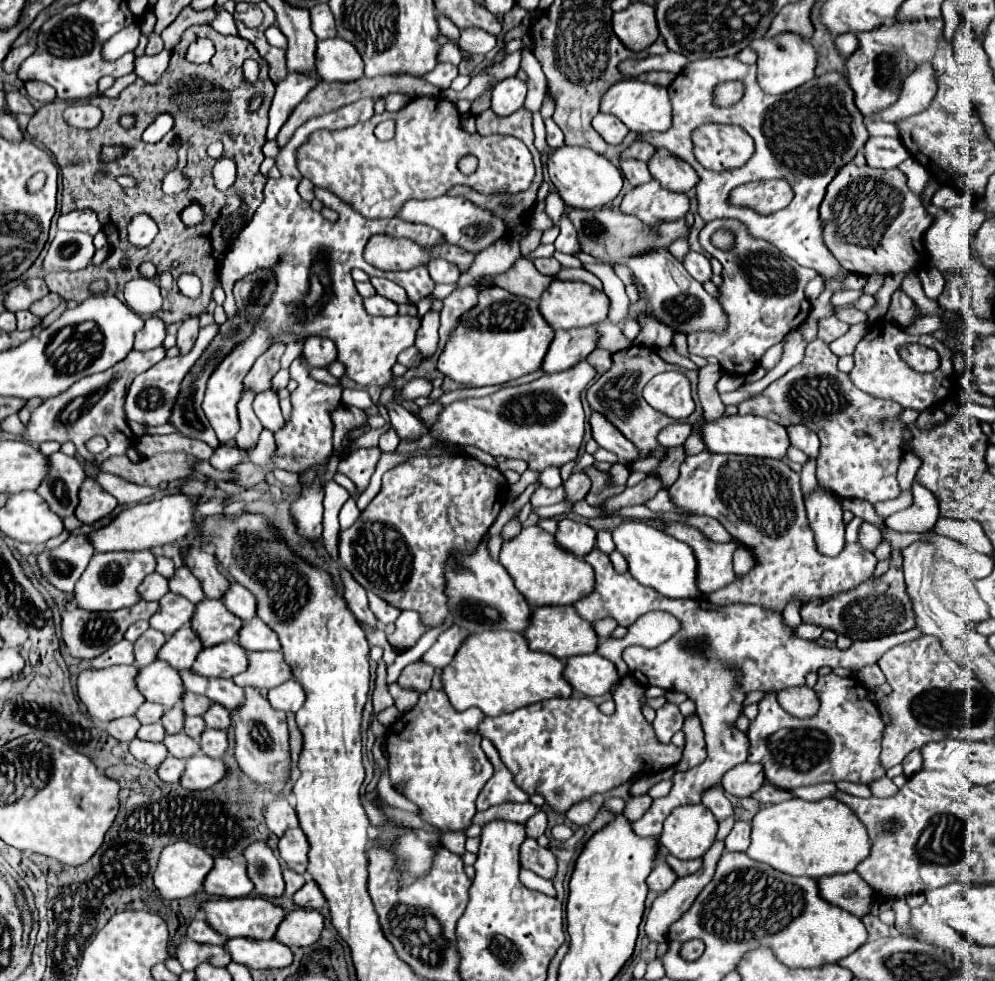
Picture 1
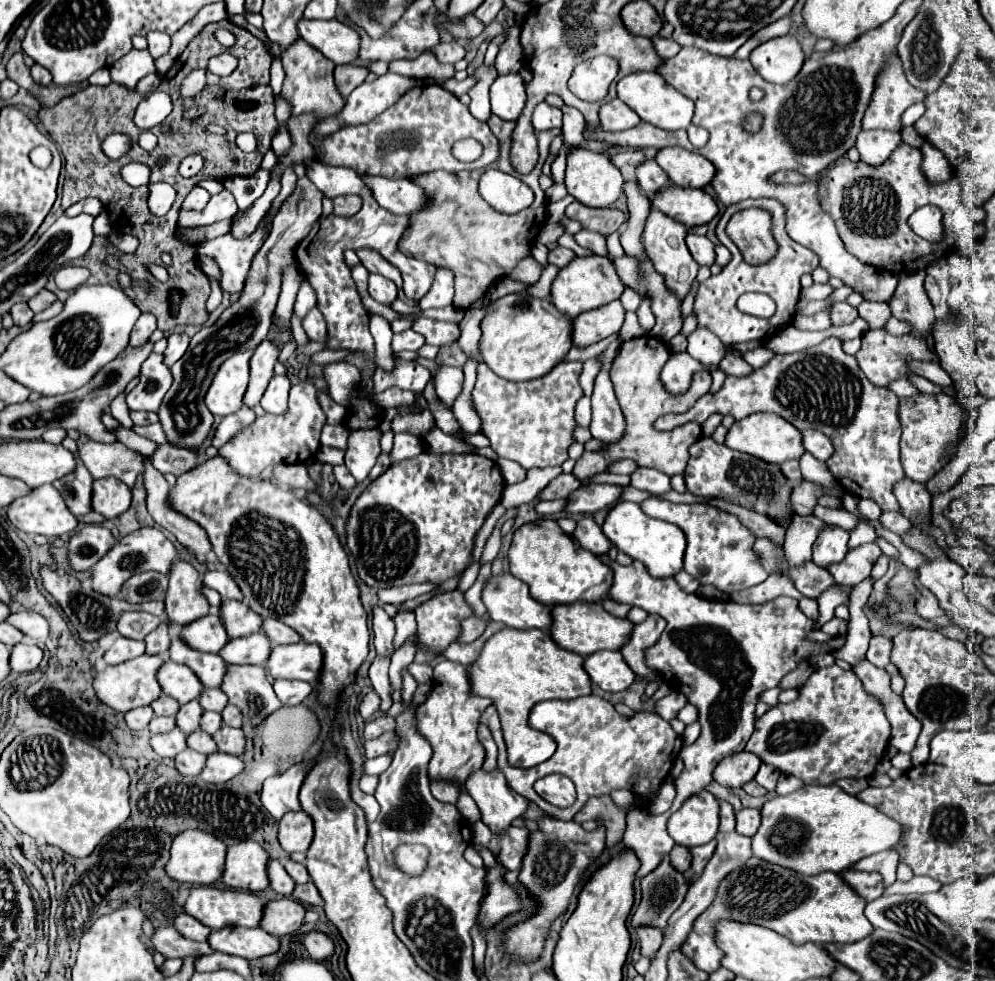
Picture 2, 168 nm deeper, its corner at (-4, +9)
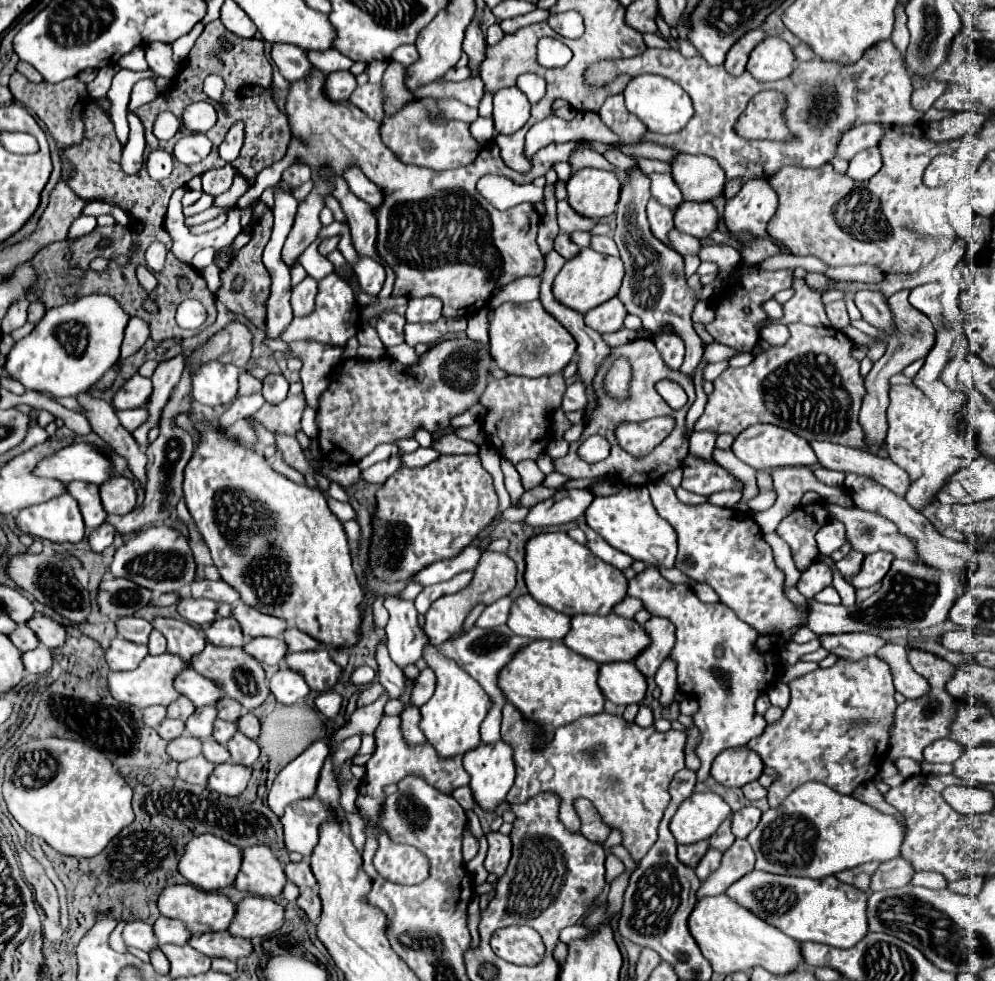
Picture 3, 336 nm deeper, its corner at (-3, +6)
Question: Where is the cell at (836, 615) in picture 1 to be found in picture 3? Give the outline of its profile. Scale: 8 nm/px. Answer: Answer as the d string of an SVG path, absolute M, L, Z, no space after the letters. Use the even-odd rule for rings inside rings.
M816 501L810 505L796 507L790 515L786 515L778 525L778 535L790 545L792 559L798 571L804 571L818 557L818 545L814 535L828 521L826 503Z

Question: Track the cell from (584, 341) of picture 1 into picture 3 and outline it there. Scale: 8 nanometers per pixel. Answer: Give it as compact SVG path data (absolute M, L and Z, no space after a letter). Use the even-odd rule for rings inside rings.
M612 297L600 307L594 307L592 311L588 311L584 315L584 321L588 327L592 327L598 333L612 333L622 329L624 317L626 317L626 309L622 307L622 301L618 297Z

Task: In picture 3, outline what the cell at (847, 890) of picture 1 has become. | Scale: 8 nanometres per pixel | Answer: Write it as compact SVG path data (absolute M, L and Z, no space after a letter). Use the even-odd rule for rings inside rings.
M896 857L892 861L882 863L876 873L872 875L872 891L882 891L882 889L894 889L894 887L904 887L912 881L914 869L904 857Z

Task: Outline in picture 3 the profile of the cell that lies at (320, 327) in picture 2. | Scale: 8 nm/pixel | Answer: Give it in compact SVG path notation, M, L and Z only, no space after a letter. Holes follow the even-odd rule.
M306 275L304 281L300 281L296 287L292 287L292 309L296 317L308 315L314 309L314 297L316 297L316 279Z

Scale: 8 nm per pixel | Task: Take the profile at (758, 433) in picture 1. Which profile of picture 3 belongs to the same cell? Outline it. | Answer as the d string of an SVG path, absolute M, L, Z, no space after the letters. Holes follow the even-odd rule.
M754 425L742 431L732 445L734 455L754 469L776 469L776 467L812 467L818 465L818 459L806 439L794 435L776 425ZM784 463L802 463L802 465L784 465Z

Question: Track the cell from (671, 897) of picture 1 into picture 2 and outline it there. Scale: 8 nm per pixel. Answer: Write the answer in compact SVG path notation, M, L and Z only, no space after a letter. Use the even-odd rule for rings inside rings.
M639 926L637 934L639 934L639 942L641 942L641 954L651 958L657 952L657 948L661 946L663 932L653 926Z

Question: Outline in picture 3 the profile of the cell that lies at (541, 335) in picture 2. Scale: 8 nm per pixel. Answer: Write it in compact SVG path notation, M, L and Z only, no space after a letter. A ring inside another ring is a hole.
M538 301L526 305L504 303L494 309L490 319L490 353L496 365L510 375L542 377L560 373L570 363L574 351L574 337Z

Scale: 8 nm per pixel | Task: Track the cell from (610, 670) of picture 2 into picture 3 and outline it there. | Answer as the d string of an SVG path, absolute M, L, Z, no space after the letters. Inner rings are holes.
M606 663L600 667L600 689L616 705L640 703L646 697L646 677L634 663Z

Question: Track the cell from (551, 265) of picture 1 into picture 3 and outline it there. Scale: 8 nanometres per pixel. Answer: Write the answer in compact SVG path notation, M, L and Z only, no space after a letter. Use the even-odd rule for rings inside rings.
M558 233L558 237L554 239L554 249L566 259L572 259L580 251L580 247L570 239L568 233Z

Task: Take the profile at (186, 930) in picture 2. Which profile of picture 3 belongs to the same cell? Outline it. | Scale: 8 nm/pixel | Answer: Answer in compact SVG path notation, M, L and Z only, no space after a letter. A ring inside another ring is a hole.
M158 917L154 923L154 935L158 939L160 945L164 943L174 943L174 945L184 945L190 939L190 931L186 931L186 927L182 923L178 923L176 919L166 919L166 917Z

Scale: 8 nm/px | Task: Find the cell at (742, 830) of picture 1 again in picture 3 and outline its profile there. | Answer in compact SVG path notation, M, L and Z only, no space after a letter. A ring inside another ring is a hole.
M744 807L732 813L732 833L736 835L736 839L746 839L750 835L750 831L758 825L760 821L760 809L756 807Z

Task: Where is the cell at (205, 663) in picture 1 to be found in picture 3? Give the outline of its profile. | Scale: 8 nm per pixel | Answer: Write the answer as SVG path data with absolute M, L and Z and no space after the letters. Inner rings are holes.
M256 637L244 645L244 651L264 665L280 665L288 655L286 643L276 637Z

